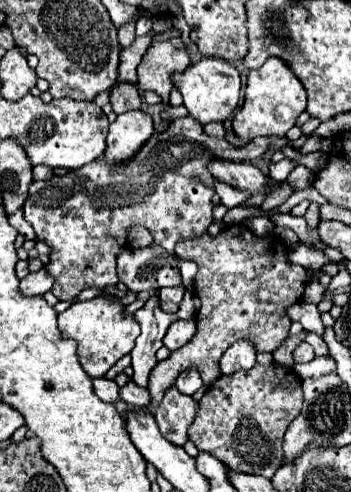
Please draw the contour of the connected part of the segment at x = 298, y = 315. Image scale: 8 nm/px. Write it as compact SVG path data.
M295 303L291 307L287 307L287 317L291 321L299 321L303 325L303 329L307 331L315 331L317 335L323 335L323 323L319 317L319 309L313 303Z

